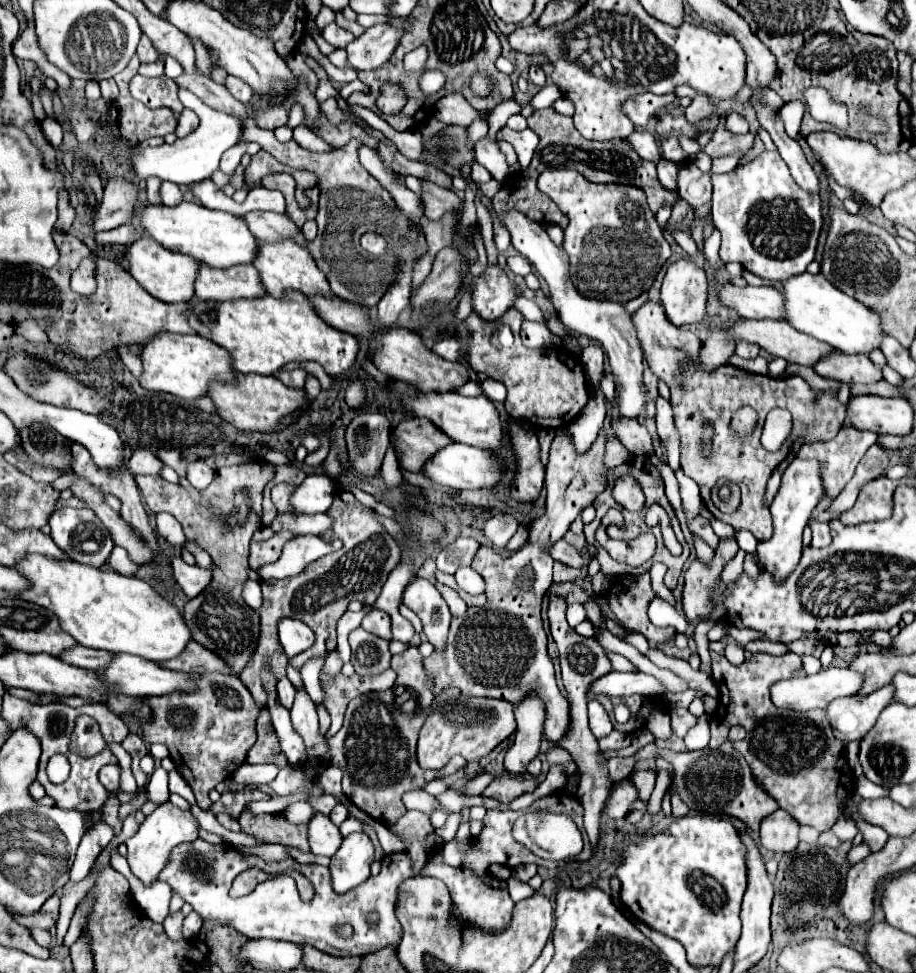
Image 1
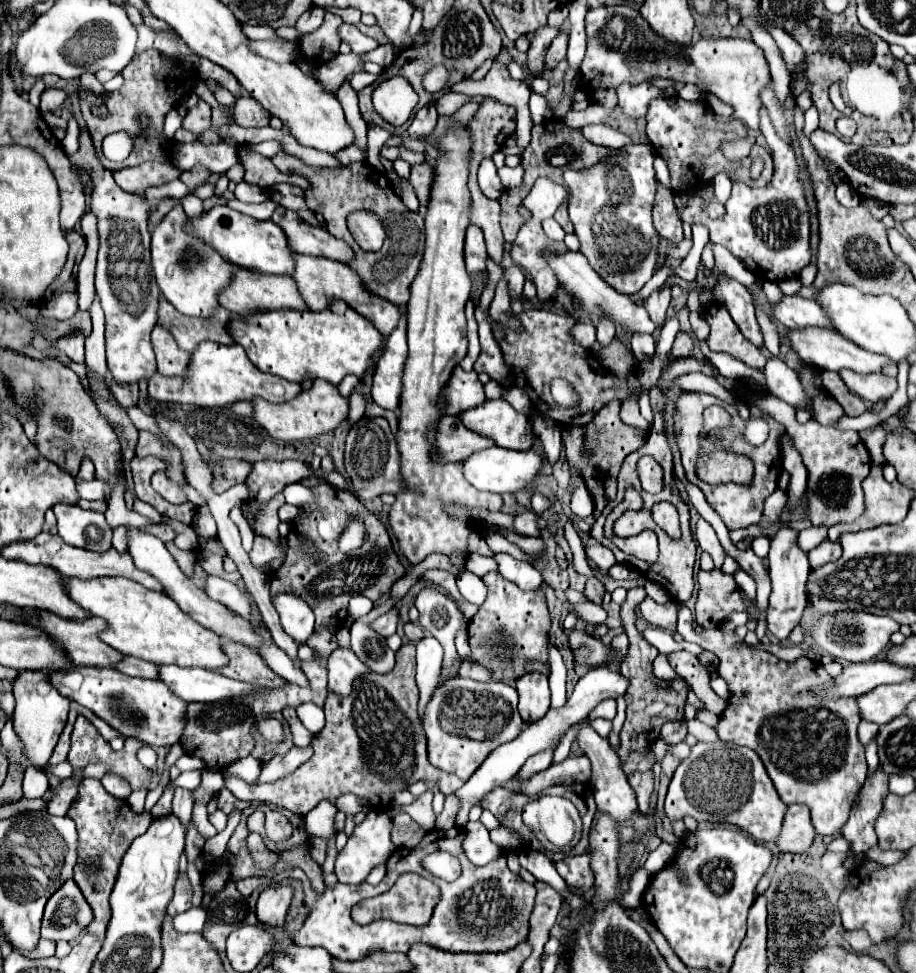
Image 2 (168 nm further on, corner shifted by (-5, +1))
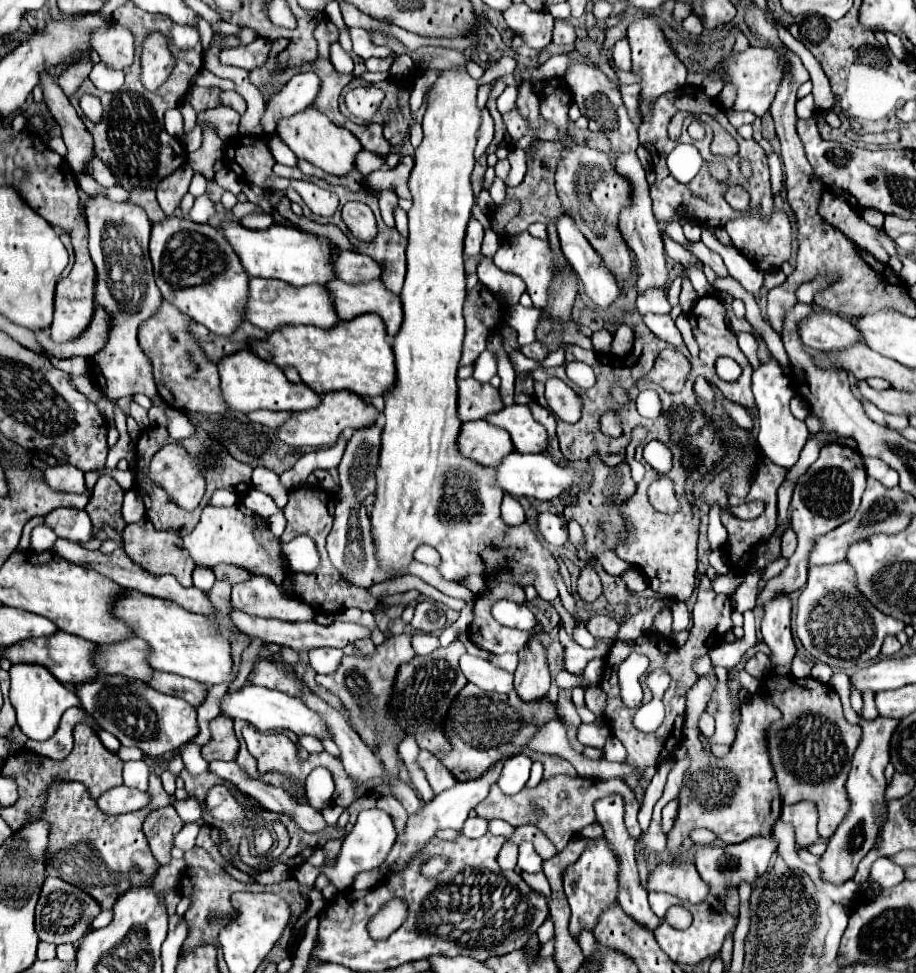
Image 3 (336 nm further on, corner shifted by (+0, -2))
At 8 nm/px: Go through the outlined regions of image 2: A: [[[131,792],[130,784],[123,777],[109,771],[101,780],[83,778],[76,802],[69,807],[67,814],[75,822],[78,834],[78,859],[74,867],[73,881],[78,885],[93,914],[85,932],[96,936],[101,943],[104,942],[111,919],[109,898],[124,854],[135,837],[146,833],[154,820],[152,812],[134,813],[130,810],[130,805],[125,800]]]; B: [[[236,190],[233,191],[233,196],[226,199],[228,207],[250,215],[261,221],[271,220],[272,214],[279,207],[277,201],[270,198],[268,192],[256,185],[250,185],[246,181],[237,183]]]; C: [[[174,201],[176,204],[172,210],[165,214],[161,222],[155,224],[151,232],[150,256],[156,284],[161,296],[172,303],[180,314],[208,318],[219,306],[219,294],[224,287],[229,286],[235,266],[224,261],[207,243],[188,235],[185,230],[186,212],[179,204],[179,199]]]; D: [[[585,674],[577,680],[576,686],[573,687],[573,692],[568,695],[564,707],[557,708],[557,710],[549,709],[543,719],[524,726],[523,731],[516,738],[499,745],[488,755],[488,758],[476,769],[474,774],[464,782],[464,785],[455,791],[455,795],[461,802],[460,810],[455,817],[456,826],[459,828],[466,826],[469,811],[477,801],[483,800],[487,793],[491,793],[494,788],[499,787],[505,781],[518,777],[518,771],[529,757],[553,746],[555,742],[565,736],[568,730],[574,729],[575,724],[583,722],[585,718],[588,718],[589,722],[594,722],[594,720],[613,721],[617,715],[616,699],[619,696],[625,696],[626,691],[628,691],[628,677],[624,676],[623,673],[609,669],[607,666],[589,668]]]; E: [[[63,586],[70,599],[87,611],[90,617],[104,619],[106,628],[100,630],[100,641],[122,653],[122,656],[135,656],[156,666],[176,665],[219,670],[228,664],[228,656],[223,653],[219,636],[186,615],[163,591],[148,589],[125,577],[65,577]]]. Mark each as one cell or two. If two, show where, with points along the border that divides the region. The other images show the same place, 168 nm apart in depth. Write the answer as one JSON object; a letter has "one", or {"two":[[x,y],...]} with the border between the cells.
{"A":{"two":[[101,780],[103,788],[109,794],[124,800]]},"B":{"two":[[233,195],[235,198],[248,202],[262,201],[268,195]]},"C":"one","D":{"two":[[615,700],[613,698],[605,698],[587,717]]},"E":"one"}

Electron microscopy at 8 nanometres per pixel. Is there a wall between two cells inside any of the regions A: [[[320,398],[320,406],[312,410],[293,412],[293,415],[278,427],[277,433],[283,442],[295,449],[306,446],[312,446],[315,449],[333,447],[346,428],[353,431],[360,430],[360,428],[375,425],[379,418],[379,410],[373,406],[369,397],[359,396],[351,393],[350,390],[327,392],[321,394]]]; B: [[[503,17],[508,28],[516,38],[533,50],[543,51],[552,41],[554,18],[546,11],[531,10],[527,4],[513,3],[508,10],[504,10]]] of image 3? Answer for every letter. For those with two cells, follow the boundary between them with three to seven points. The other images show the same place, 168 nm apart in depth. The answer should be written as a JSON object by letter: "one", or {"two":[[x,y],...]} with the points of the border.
{"A":"one","B":"one"}

